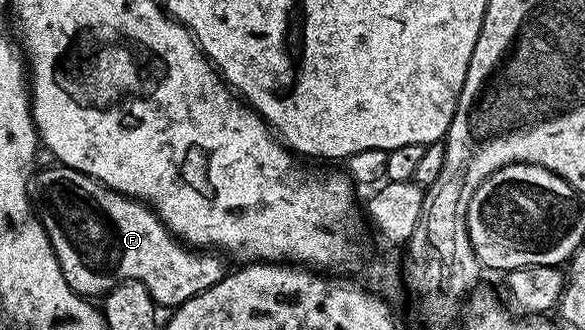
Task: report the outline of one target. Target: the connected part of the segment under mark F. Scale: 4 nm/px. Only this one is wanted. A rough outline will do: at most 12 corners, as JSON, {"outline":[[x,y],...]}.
{"outline":[[71,167],[29,194],[65,281],[174,309],[223,279],[147,204]]}

